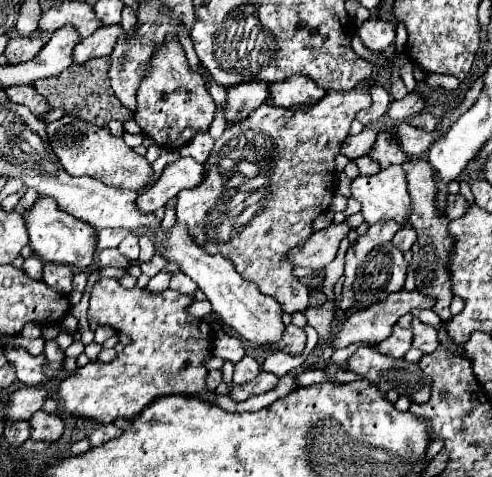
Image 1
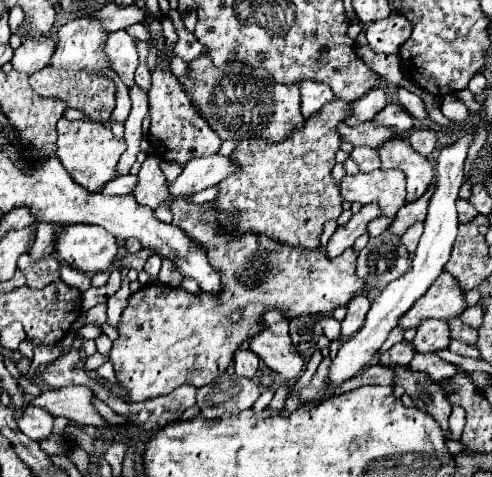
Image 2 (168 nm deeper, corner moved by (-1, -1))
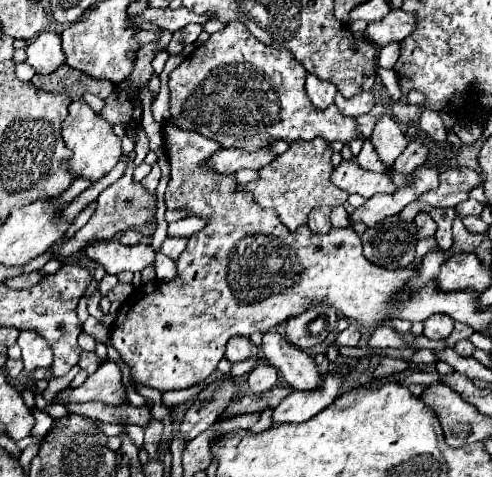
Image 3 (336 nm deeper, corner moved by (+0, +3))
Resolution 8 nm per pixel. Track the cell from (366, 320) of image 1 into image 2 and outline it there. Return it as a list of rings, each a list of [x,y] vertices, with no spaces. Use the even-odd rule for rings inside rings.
[[[441,273],[435,283],[427,289],[423,297],[417,299],[417,303],[407,311],[407,315],[399,317],[399,327],[409,329],[417,327],[421,319],[449,319],[455,315],[461,315],[465,311],[463,291],[459,289],[459,283],[449,273]]]

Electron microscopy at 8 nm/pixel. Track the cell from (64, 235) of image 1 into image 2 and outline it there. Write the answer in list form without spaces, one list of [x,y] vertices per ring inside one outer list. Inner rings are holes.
[[[61,225],[61,231],[55,233],[55,253],[59,255],[59,261],[65,265],[71,265],[79,271],[91,271],[99,273],[111,267],[111,263],[117,259],[117,239],[103,231],[103,227],[91,227],[91,225]]]

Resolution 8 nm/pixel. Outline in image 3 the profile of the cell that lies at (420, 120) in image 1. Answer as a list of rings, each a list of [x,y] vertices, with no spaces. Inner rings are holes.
[[[410,141],[410,145],[406,147],[406,151],[394,161],[394,171],[396,173],[412,173],[416,167],[424,165],[426,163],[426,155],[428,155],[428,149],[420,143],[420,141]]]

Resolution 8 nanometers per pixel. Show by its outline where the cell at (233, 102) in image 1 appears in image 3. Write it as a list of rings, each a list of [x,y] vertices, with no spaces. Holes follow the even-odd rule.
[[[230,21],[228,27],[220,33],[212,33],[210,39],[196,47],[180,67],[176,67],[168,77],[170,87],[170,115],[172,123],[186,131],[198,131],[204,137],[218,141],[222,147],[238,147],[246,151],[256,151],[258,147],[266,147],[274,141],[310,141],[322,137],[326,141],[342,141],[350,143],[358,139],[354,135],[356,119],[342,115],[336,107],[328,107],[318,111],[312,107],[306,91],[306,69],[294,59],[288,49],[274,49],[258,41],[242,21]]]

